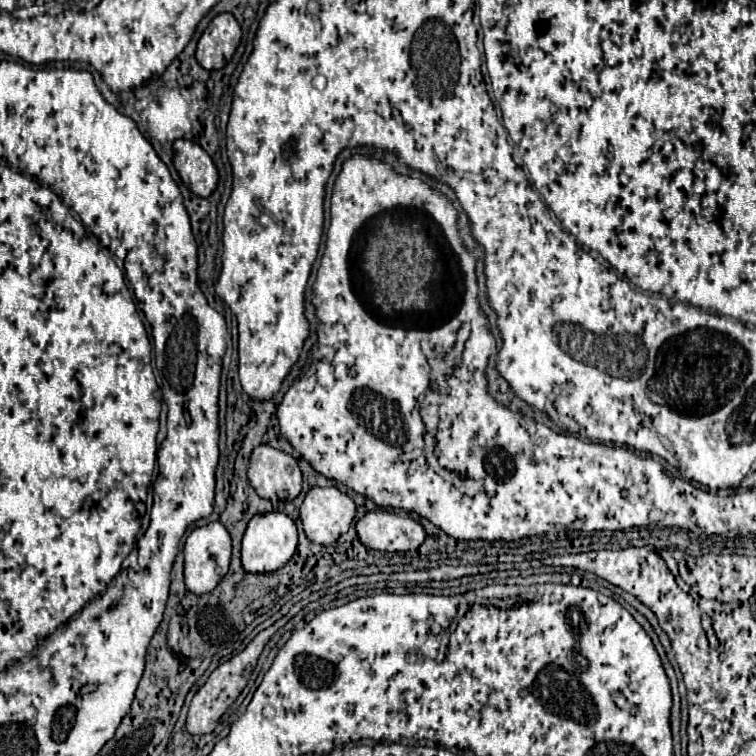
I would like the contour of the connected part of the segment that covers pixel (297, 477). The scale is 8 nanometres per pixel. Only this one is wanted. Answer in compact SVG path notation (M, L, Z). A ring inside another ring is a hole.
M262 444L252 450L248 482L262 498L294 500L302 490L302 472L290 454Z

